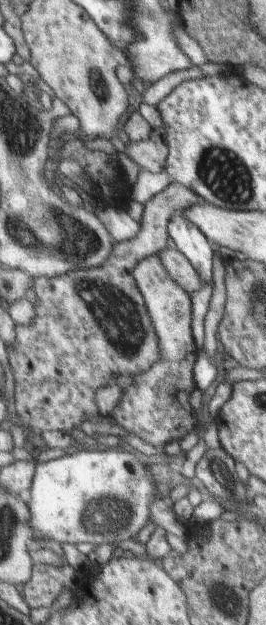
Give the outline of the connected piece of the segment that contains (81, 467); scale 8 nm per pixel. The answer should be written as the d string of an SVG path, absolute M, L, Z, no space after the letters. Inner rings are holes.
M123 448L89 450L36 464L33 483L26 494L34 540L58 541L62 548L85 543L85 539L89 543L101 543L101 539L109 537L126 540L133 538L150 519L148 501L155 499L157 487L137 455ZM94 532L109 535L89 535Z

